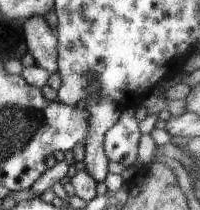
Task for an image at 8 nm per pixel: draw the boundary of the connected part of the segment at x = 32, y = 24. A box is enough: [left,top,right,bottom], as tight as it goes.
[22,16,58,75]

